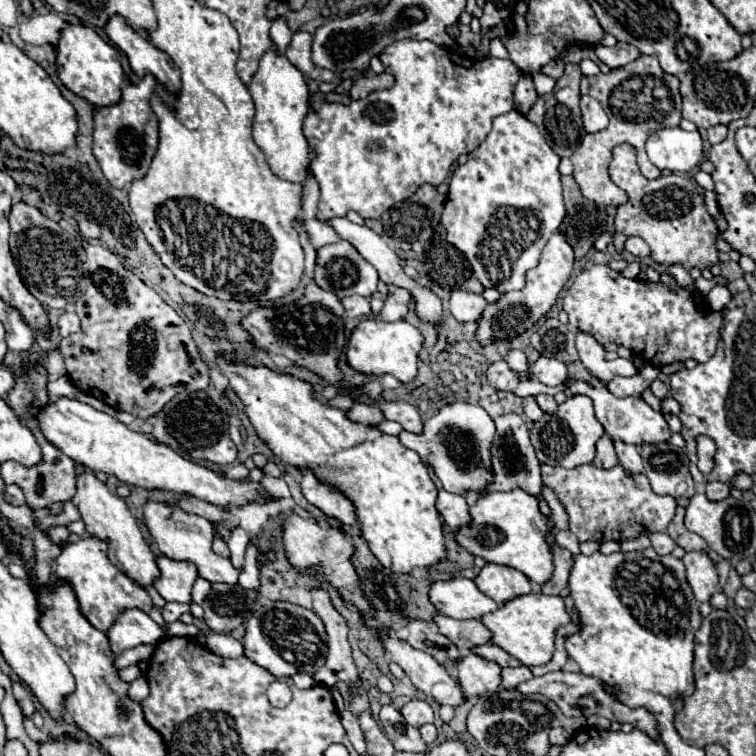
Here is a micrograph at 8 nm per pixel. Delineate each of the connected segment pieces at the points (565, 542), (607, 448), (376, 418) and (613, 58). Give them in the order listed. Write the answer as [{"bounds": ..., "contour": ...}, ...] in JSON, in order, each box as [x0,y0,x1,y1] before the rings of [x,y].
[{"bounds":[555,531,581,555],"contour":[[[557,531],[555,541],[557,541],[559,547],[571,551],[573,555],[579,555],[579,553],[581,553],[581,551],[579,551],[579,539],[577,539],[571,531]]]},{"bounds":[593,433,619,469],"contour":[[[607,433],[597,441],[597,457],[595,457],[593,463],[597,467],[601,467],[601,469],[611,469],[611,467],[615,467],[619,463],[617,453],[613,449],[613,439]]]},{"bounds":[345,405,383,425],"contour":[[[353,405],[345,413],[347,413],[347,419],[361,423],[361,425],[377,425],[383,421],[383,413],[371,405]]]},{"bounds":[595,43,641,67],"contour":[[[617,43],[615,47],[595,47],[595,53],[597,53],[597,57],[605,63],[605,65],[609,65],[609,67],[623,67],[623,65],[627,65],[627,63],[631,63],[631,61],[635,61],[641,53],[639,53],[639,49],[635,49],[633,45],[629,45],[629,43]]]}]

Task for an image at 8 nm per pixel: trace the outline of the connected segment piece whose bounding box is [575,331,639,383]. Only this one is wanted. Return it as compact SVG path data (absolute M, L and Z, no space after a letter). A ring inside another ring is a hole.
M587 331L577 333L575 345L579 351L579 359L589 369L589 373L605 383L611 381L611 377L615 377L615 375L633 377L639 373L639 369L635 367L635 363L631 359L618 357L615 361L605 361L605 349Z

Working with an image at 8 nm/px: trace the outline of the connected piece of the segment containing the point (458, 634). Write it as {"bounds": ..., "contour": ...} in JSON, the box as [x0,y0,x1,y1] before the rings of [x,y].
{"bounds":[435,615,493,651],"contour":[[[435,615],[435,625],[439,633],[451,639],[461,651],[491,643],[493,633],[481,621],[457,621],[447,615]]]}

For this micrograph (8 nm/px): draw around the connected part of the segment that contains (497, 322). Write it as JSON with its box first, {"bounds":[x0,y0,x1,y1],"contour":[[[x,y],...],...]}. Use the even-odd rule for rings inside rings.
{"bounds":[475,233,575,345],"contour":[[[553,233],[551,239],[547,241],[547,245],[543,247],[539,265],[535,269],[527,271],[525,287],[521,291],[505,293],[501,297],[501,301],[487,305],[487,309],[483,311],[483,317],[481,317],[481,325],[475,333],[479,343],[485,345],[495,337],[513,337],[513,335],[519,335],[519,333],[527,331],[529,327],[533,327],[533,323],[551,309],[557,295],[565,287],[565,283],[573,271],[573,261],[575,261],[573,247],[567,243],[567,239],[561,233]]]}

